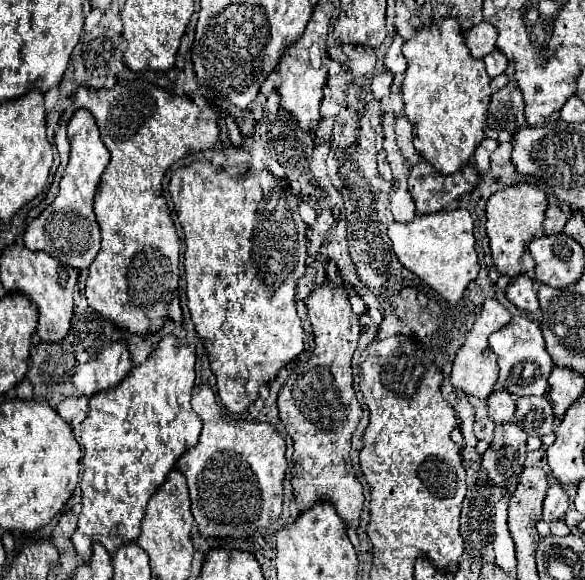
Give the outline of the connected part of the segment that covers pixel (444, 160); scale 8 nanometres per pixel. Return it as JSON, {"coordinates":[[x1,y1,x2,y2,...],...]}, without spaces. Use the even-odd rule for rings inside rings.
{"coordinates":[[455,17,441,19,439,23,423,25,417,29,415,37,403,45,403,53,407,57,407,73,405,83,401,87,403,103,405,103,405,117,415,129,415,149,421,149,421,155,433,163,433,167,443,173,451,175,457,171,459,165,467,163,475,147,485,139,483,127,485,127,485,113,491,99,491,87,489,77,485,73,485,65,481,59,475,59,461,35,459,21]]}

